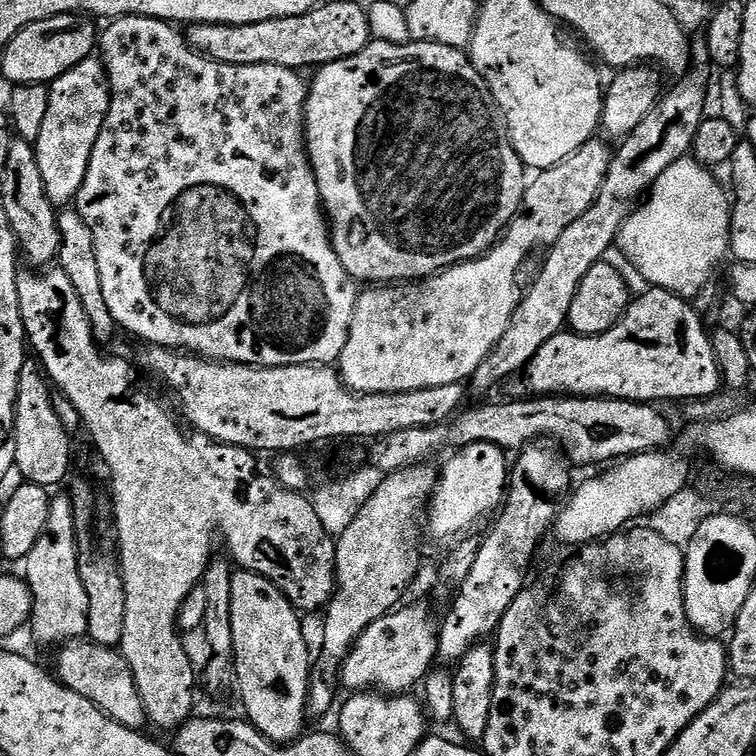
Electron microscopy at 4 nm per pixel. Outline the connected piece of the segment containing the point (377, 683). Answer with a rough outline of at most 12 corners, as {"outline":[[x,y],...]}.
{"outline":[[424,604],[378,618],[344,660],[348,690],[404,694],[438,660]]}

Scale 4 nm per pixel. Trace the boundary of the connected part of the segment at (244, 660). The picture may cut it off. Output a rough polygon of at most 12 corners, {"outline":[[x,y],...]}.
{"outline":[[233,571],[234,684],[278,744],[309,719],[313,653],[279,586]]}

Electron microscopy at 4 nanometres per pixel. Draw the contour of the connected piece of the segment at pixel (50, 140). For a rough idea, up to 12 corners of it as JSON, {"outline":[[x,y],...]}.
{"outline":[[100,58],[53,80],[34,142],[45,194],[75,201],[112,91]]}

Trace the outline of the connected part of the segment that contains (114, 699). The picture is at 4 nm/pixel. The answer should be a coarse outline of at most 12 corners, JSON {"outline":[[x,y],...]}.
{"outline":[[69,640],[61,684],[114,722],[145,727],[142,694],[120,651]]}

